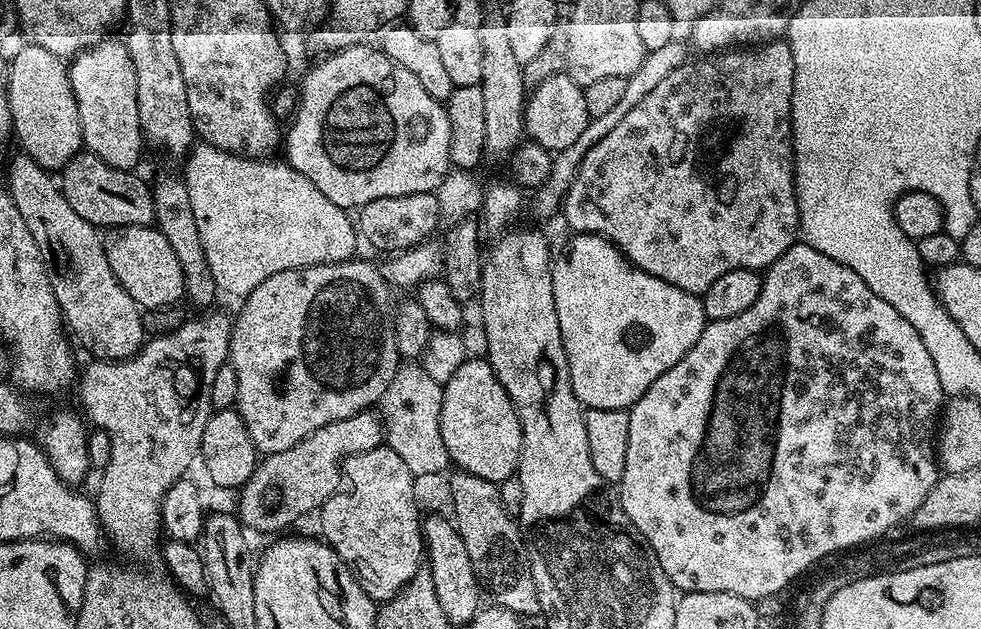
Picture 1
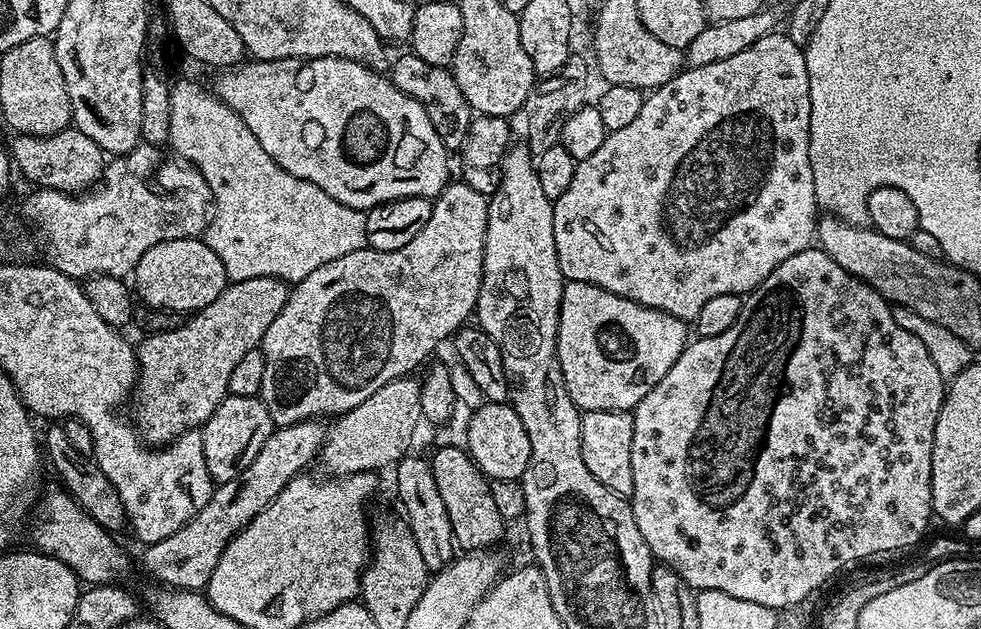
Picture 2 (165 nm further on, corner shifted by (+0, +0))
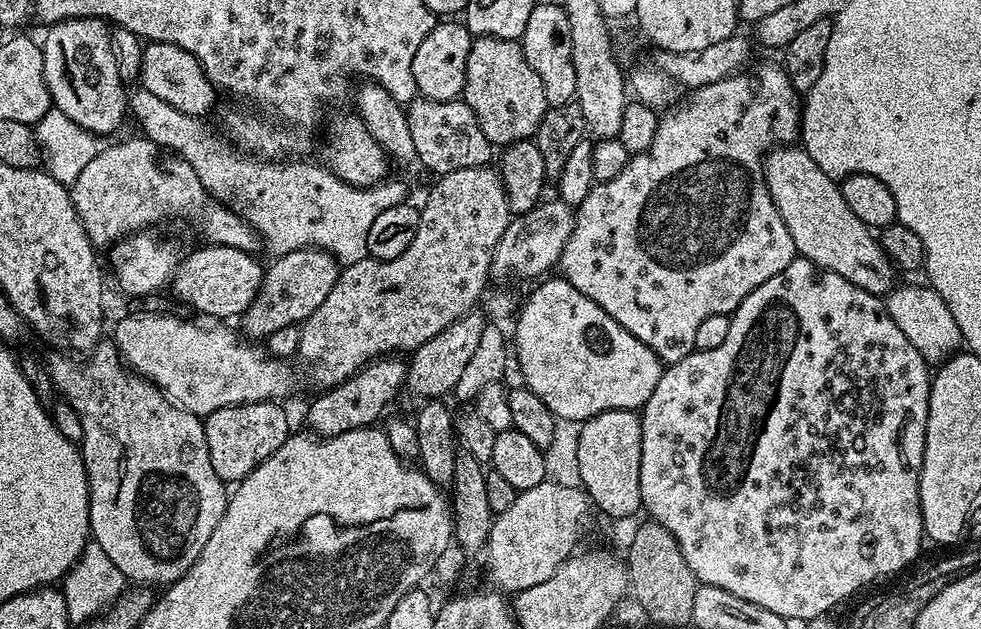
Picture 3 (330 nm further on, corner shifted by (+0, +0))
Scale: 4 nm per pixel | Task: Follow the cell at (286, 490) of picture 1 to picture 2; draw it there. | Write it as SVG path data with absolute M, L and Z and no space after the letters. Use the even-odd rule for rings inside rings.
M411 375L400 376L386 382L382 390L374 390L366 402L354 406L354 410L335 417L333 428L327 429L324 447L318 455L324 463L325 473L339 478L359 472L379 473L380 468L395 466L403 456L409 455L416 427L422 424L420 414L420 380Z

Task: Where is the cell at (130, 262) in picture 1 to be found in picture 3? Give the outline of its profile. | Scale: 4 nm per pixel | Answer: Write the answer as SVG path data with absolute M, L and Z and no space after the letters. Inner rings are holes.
M221 244L203 247L181 259L172 275L170 288L176 291L176 296L182 303L197 308L204 316L217 316L220 319L217 321L220 322L228 322L231 316L241 317L260 292L265 265L259 264L253 253L237 248Z

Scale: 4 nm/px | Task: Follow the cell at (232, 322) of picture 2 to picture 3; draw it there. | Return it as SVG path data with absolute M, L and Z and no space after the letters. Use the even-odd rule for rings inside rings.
M320 248L294 250L285 256L276 256L273 261L272 265L269 263L264 269L264 281L260 292L254 298L251 306L243 312L244 328L242 327L242 332L245 337L266 338L270 334L274 334L274 330L282 330L282 326L303 325L304 321L310 318L310 314L314 314L314 310L318 310L318 306L322 306L322 302L326 302L326 294L330 294L330 290L334 290L334 282L340 277L342 271L336 257L328 252L323 252Z

